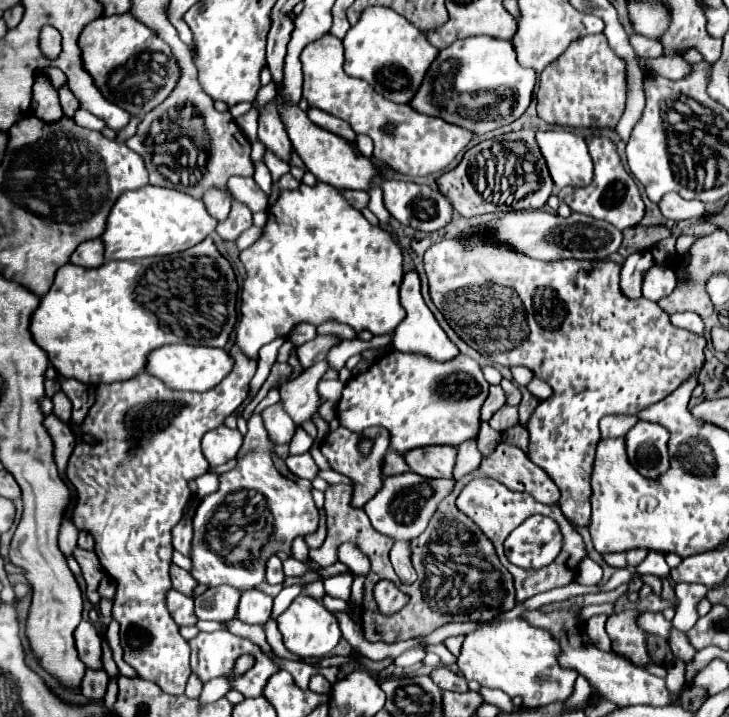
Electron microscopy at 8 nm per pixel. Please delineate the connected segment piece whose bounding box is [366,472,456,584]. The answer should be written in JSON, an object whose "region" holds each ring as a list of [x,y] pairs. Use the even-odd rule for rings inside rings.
{"region":[[[404,472],[398,476],[386,478],[380,492],[366,504],[366,514],[372,526],[380,534],[394,538],[390,560],[400,582],[412,584],[416,580],[416,572],[412,570],[412,562],[410,562],[410,540],[420,536],[426,530],[438,504],[452,492],[454,484],[456,484],[454,478],[424,478],[416,472]]]}

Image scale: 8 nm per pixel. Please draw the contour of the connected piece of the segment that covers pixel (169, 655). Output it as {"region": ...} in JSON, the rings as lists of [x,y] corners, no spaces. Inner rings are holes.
{"region":[[[238,346],[230,350],[236,366],[220,386],[208,392],[180,392],[168,388],[160,378],[140,374],[132,382],[110,382],[96,386],[96,400],[90,406],[86,418],[80,424],[70,422],[76,438],[70,462],[68,480],[74,484],[78,502],[72,510],[72,522],[78,530],[88,530],[94,536],[94,552],[106,576],[116,584],[112,618],[120,622],[120,636],[124,648],[124,660],[138,672],[140,678],[154,682],[162,692],[180,696],[184,694],[186,680],[190,676],[190,654],[186,640],[178,634],[178,626],[166,610],[164,594],[170,590],[168,568],[172,562],[172,528],[180,522],[182,510],[190,500],[190,480],[210,470],[200,450],[200,440],[208,430],[224,424],[224,418],[232,414],[248,396],[250,380],[256,372],[256,360],[246,358]],[[82,434],[94,434],[96,444],[90,446],[82,440]]]}

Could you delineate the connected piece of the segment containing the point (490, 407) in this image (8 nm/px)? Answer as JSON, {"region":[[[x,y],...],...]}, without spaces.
{"region":[[[500,384],[492,386],[492,388],[490,388],[490,396],[488,396],[486,404],[482,406],[482,418],[484,418],[484,420],[490,420],[492,414],[494,414],[504,402],[506,402],[506,396],[504,396],[502,386],[500,386]]]}

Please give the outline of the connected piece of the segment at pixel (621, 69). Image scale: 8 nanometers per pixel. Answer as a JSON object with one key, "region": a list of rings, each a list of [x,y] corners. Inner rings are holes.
{"region":[[[584,36],[544,68],[536,94],[538,116],[558,126],[616,128],[626,108],[626,94],[626,62],[608,46],[606,36]]]}

